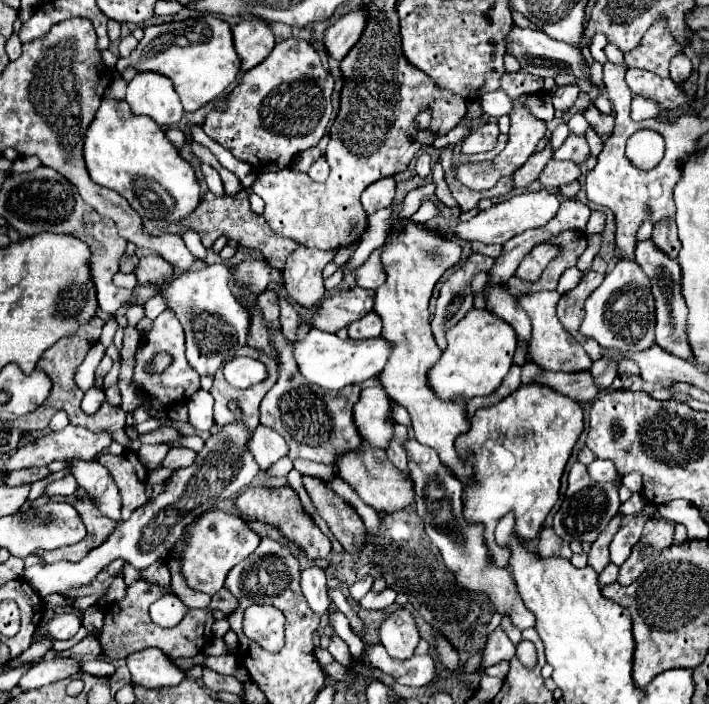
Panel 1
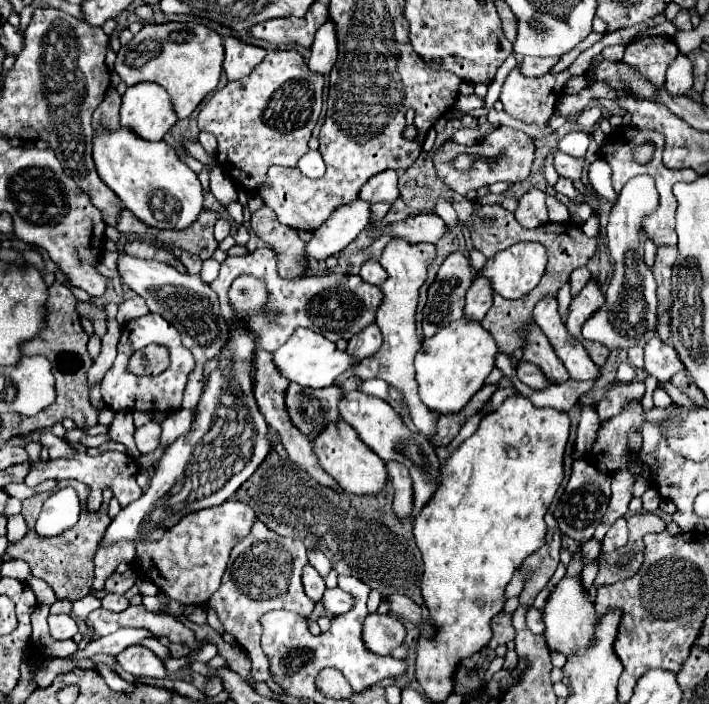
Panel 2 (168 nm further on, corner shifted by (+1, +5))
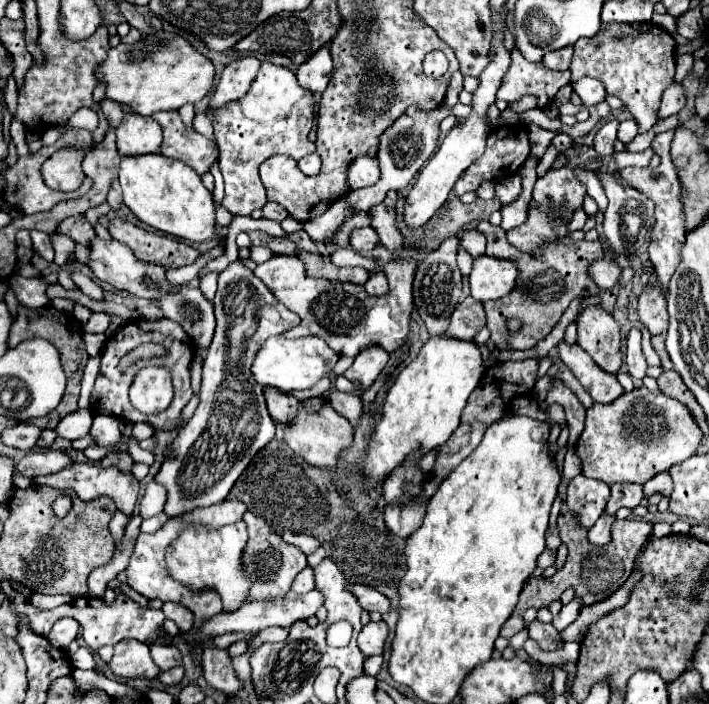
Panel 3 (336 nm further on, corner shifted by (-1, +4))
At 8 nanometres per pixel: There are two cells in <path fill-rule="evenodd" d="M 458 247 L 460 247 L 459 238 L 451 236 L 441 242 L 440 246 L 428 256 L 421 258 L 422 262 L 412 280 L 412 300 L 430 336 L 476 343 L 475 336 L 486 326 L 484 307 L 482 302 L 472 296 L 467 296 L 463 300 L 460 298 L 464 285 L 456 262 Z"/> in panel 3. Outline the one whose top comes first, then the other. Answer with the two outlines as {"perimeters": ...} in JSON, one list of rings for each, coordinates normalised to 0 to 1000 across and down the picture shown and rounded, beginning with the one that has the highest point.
{"perimeters":[[[[636,335],[622,344],[621,349],[608,357],[604,364],[594,366],[595,372],[588,379],[581,398],[581,426],[606,477],[618,477],[619,473],[630,469],[635,449],[650,428],[654,405],[643,372],[646,351],[649,347],[645,335]]],[[[659,420],[650,426],[635,449],[630,469],[618,479],[642,480],[659,486],[670,486],[670,477],[685,463],[681,430]]]]}

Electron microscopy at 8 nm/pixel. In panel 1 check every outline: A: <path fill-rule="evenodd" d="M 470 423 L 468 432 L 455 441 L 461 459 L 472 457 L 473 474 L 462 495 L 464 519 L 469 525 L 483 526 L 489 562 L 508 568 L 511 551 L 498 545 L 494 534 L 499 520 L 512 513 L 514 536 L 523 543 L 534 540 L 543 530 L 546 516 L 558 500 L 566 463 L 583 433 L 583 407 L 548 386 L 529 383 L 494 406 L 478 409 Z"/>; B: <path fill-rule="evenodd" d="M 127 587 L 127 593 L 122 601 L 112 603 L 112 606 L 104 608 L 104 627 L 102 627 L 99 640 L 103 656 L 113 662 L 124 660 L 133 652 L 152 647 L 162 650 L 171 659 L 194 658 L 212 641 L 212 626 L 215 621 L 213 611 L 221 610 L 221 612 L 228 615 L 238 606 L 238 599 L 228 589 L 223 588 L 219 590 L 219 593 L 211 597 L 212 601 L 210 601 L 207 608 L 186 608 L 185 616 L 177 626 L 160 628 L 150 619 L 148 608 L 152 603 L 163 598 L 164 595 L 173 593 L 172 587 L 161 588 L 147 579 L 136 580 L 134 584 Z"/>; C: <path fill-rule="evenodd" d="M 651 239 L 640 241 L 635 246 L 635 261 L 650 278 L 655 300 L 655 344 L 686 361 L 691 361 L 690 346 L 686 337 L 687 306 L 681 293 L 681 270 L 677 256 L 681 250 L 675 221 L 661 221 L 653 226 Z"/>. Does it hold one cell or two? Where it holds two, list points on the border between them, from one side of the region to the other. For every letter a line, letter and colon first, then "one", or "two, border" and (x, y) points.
A: one
B: one
C: two, border (651, 239), (663, 253), (676, 259)

